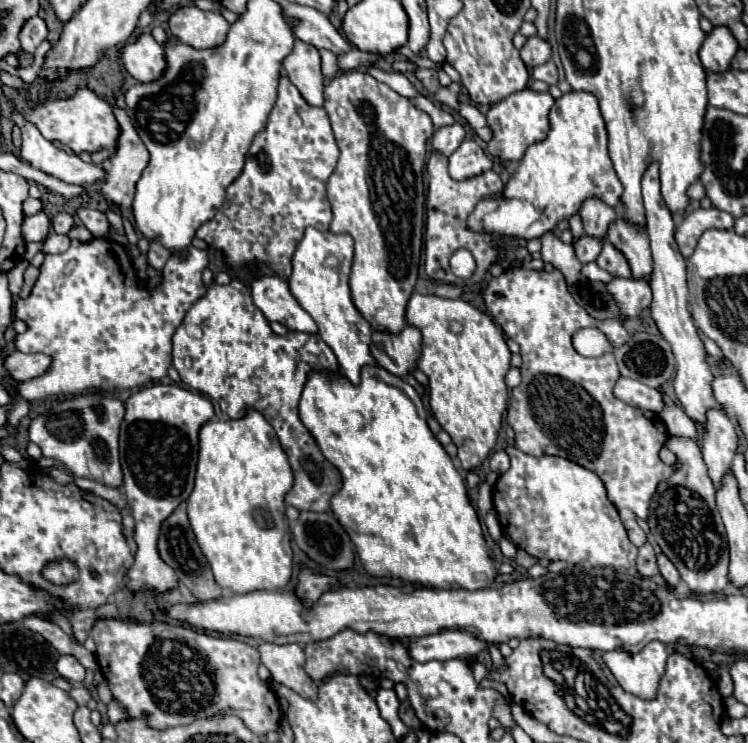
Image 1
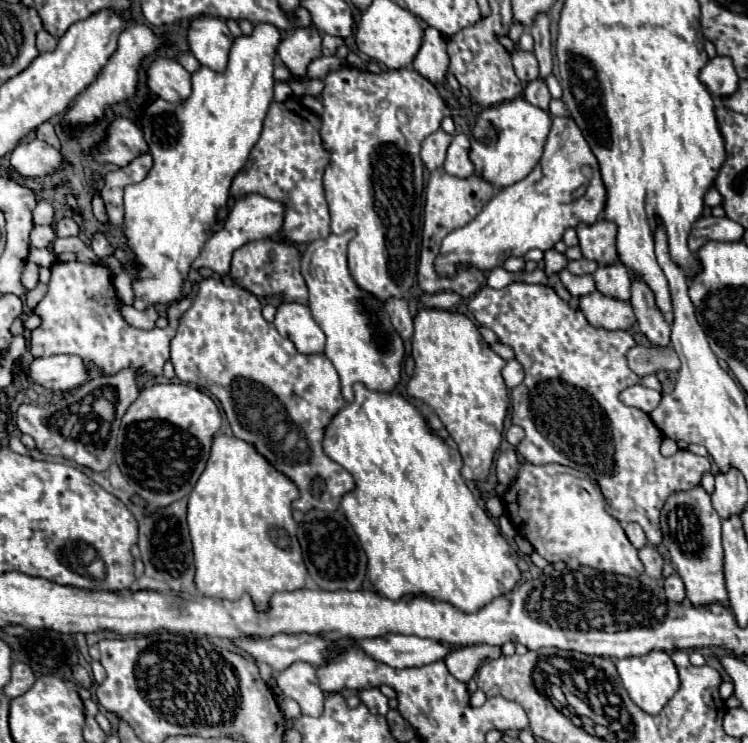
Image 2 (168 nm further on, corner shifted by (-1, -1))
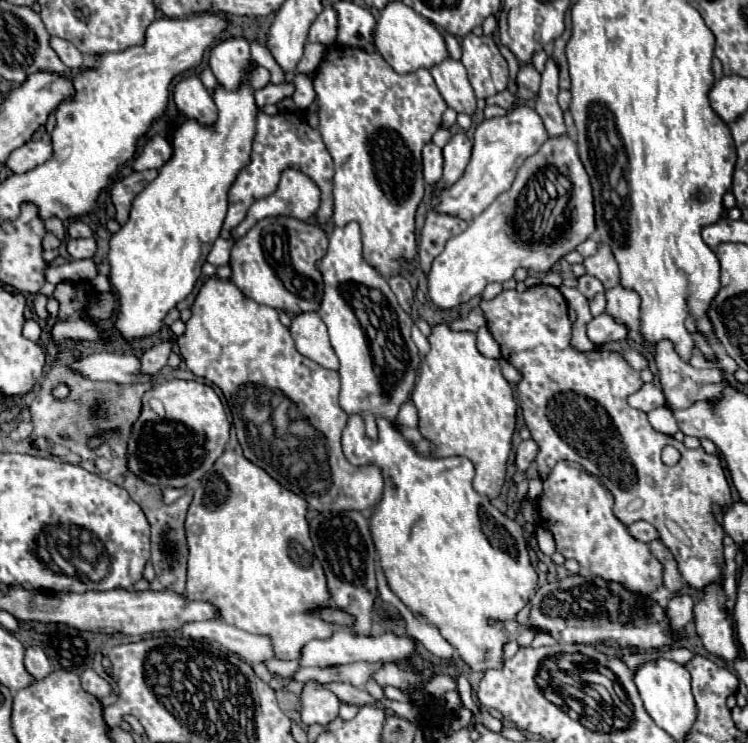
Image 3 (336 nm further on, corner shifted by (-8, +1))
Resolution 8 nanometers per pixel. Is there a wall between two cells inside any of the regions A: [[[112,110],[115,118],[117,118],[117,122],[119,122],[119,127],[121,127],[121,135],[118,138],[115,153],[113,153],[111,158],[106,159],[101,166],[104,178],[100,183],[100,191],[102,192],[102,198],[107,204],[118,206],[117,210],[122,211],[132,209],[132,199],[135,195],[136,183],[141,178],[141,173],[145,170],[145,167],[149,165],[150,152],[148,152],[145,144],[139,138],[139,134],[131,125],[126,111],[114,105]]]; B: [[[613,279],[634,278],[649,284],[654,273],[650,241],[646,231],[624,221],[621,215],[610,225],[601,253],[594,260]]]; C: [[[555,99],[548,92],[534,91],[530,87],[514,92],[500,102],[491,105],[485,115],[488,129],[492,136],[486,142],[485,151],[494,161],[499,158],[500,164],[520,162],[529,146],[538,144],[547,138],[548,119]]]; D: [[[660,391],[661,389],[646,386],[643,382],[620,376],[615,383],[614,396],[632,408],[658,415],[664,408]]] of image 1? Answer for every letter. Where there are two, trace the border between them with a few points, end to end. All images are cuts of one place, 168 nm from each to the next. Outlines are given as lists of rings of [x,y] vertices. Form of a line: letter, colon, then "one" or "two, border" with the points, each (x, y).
A: one
B: two, border (606, 240), (626, 260), (632, 276)
C: one
D: one

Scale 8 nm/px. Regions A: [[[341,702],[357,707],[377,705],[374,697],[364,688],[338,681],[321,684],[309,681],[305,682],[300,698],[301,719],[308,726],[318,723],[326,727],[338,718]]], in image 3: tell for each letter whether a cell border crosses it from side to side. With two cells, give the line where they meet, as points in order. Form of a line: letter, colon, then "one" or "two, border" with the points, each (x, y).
A: two, border (320, 685), (328, 688), (340, 702)

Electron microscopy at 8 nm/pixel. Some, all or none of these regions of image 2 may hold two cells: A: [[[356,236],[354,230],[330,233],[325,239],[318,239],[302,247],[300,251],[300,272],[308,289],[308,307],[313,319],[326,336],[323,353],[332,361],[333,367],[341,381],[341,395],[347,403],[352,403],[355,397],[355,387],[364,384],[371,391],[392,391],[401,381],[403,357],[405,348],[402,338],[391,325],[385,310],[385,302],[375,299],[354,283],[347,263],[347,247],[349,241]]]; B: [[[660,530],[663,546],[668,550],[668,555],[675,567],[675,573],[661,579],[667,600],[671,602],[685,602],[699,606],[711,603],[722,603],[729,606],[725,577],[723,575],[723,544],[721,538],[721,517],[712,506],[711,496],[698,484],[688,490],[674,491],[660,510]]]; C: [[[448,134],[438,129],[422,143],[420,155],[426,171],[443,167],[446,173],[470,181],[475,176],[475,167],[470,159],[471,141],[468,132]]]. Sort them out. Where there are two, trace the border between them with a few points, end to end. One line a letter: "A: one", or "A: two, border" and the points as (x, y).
A: one
B: two, border (677, 571), (684, 586), (686, 600)
C: two, border (453, 134), (452, 140), (446, 149), (443, 166)

